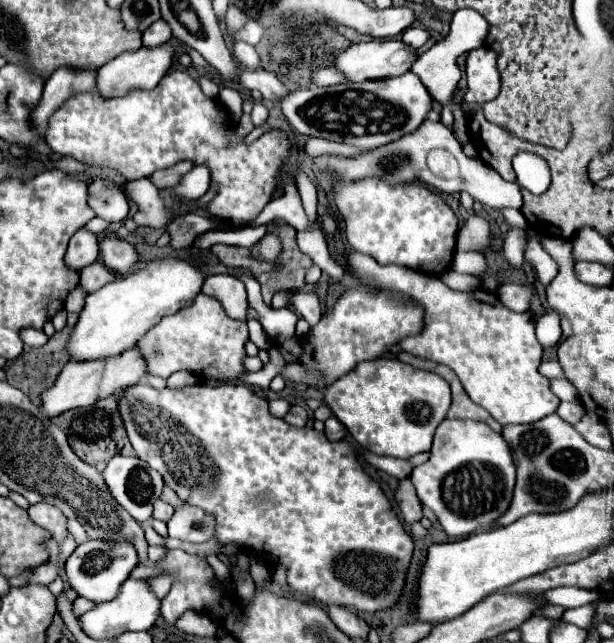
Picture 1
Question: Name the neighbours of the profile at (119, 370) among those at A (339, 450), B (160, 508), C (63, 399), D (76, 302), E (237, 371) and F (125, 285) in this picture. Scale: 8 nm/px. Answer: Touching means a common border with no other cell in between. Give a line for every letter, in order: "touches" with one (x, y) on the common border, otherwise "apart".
A: touches (133, 384)
B: apart
C: touches (100, 379)
D: apart
E: touches (143, 360)
F: touches (120, 354)

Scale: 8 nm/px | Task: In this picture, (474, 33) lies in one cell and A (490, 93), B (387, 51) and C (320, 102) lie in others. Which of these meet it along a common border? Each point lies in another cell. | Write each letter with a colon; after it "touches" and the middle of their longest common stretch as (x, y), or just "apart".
A: touches (474, 48)
B: touches (412, 62)
C: touches (422, 83)

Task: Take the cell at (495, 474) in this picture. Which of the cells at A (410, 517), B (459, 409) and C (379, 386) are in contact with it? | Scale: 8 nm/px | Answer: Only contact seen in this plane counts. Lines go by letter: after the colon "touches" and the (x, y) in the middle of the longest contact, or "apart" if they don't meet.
A: touches (415, 491)
B: touches (476, 420)
C: touches (434, 433)

